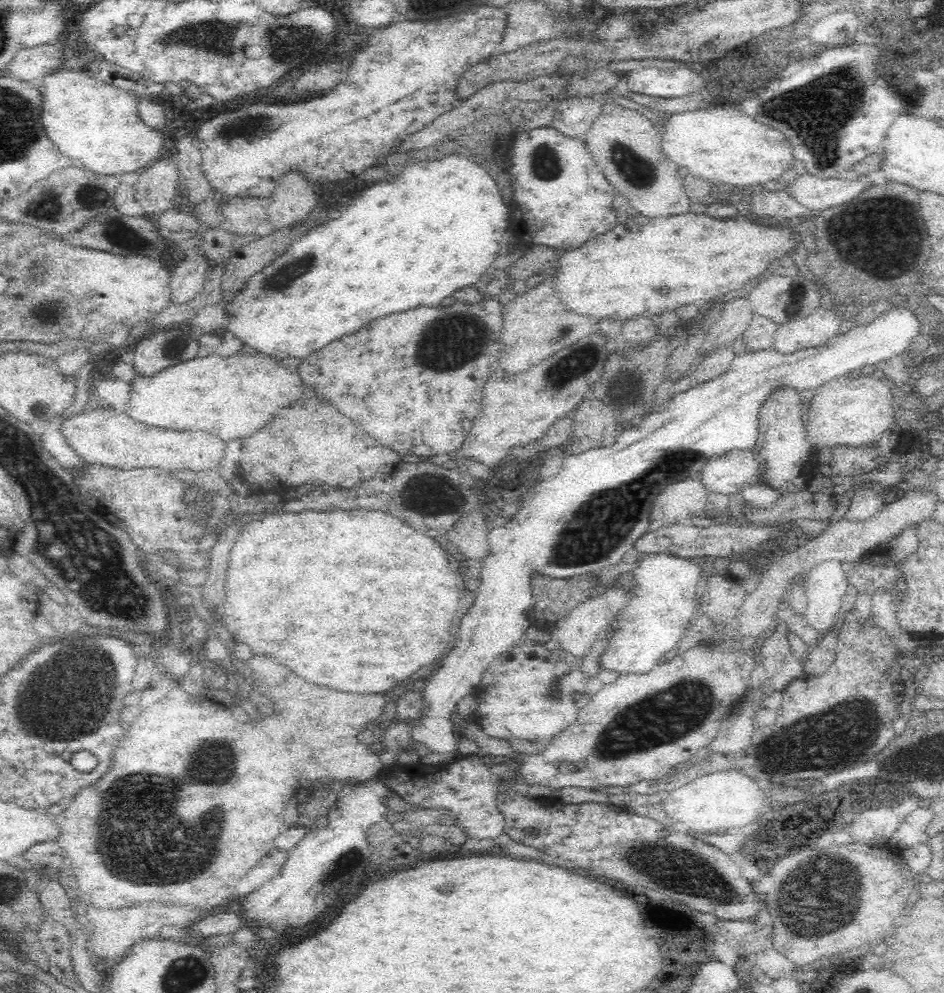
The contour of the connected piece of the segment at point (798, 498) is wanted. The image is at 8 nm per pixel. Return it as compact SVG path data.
M829 491L814 493L796 492L781 495L770 508L758 510L747 506L746 519L758 522L792 521L809 519L810 521L830 522L836 519L834 512L838 510L838 501Z

